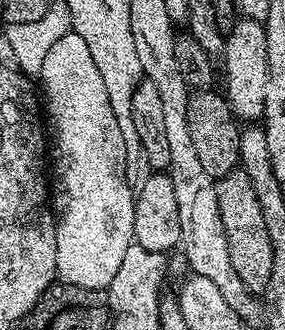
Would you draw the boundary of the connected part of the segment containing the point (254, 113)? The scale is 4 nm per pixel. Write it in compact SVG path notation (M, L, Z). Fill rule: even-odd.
M240 18L233 26L233 30L226 33L226 38L225 54L221 58L224 84L222 87L225 89L231 113L240 122L262 121L265 86L269 86L269 50L267 49L266 27L260 21Z

